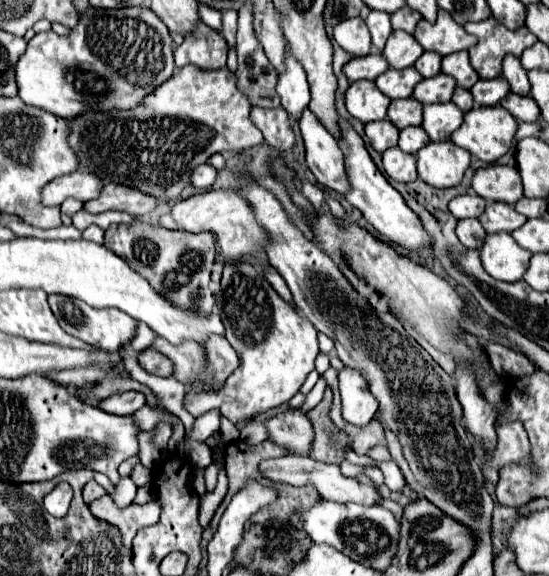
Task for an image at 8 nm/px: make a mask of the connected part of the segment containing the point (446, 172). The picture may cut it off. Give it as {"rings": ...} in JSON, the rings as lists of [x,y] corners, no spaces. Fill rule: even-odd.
{"rings":[[[430,142],[418,150],[418,176],[434,188],[458,186],[470,166],[470,152],[448,142]]]}

